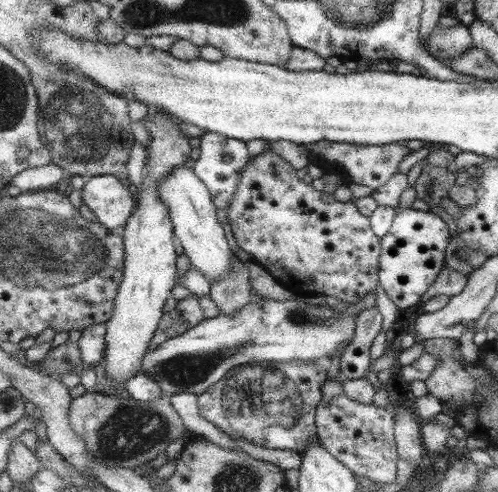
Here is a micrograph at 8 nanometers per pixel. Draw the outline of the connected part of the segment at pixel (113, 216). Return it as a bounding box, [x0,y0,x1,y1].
[82,174,138,230]

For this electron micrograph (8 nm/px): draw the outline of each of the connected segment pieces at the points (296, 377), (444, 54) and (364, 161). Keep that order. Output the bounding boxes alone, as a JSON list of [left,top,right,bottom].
[[197,362,328,453],[426,22,473,61],[305,141,410,190]]

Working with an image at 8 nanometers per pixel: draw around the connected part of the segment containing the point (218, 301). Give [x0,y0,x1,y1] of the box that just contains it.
[210,254,254,315]

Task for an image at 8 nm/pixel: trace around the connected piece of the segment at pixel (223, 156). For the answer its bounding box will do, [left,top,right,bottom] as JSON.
[190,131,248,208]

